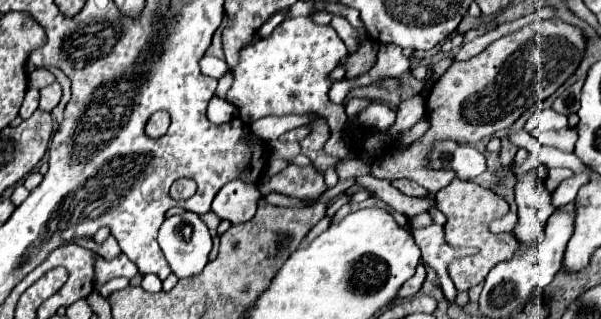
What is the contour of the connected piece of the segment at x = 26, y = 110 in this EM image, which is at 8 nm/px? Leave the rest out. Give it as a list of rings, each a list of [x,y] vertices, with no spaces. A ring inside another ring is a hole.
[[[29,87],[29,89],[27,89],[27,93],[25,93],[25,101],[23,101],[23,105],[21,105],[19,115],[21,115],[23,119],[31,117],[31,115],[33,115],[33,111],[37,109],[37,105],[39,105],[39,91],[37,91],[37,89],[33,89],[33,87]]]

